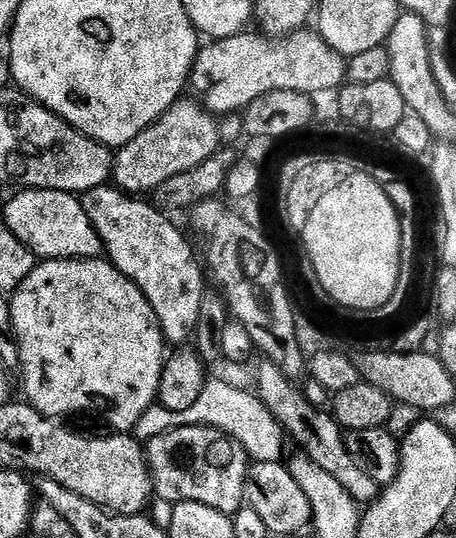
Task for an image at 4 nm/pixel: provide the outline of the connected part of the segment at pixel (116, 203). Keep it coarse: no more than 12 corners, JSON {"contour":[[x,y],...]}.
{"contour":[[110,184],[81,202],[107,259],[190,340],[204,276],[155,205]]}

